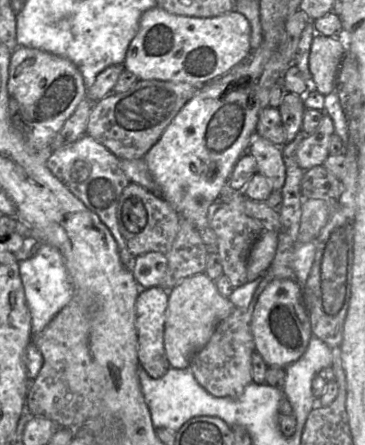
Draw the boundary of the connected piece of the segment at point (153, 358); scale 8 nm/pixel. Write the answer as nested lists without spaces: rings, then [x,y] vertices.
[[[151,287],[141,290],[136,300],[139,364],[155,379],[171,368],[164,347],[168,297],[167,290]]]

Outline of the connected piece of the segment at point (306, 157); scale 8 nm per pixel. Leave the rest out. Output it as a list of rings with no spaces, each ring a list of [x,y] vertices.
[[[323,112],[315,131],[306,135],[296,150],[296,159],[300,168],[306,171],[314,166],[323,165],[330,154],[329,142],[333,133],[333,121]]]

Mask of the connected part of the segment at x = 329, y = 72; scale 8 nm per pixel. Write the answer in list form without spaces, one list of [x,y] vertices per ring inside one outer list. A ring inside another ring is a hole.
[[[322,34],[314,36],[308,60],[312,88],[324,96],[335,91],[337,73],[346,51],[343,40]]]

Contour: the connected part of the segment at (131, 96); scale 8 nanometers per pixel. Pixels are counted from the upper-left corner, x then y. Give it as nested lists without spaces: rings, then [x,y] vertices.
[[[138,79],[126,92],[110,93],[94,103],[87,120],[86,134],[119,160],[143,158],[200,88],[201,85],[182,82]]]

